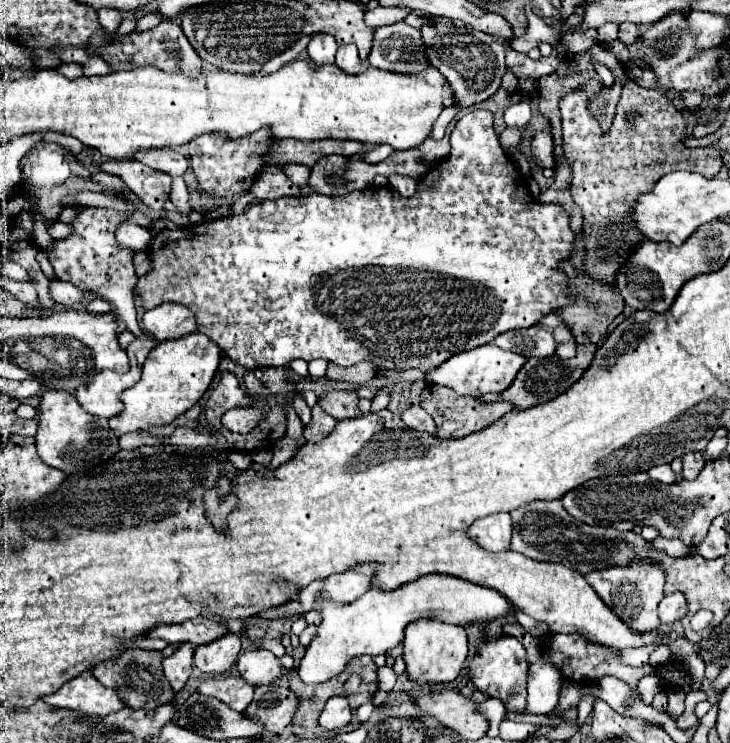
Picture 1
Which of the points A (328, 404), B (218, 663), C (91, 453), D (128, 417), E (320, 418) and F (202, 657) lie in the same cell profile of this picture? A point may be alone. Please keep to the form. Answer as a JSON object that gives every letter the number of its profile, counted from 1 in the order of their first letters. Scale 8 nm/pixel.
{"A":1,"B":2,"C":3,"D":4,"E":5,"F":2}

